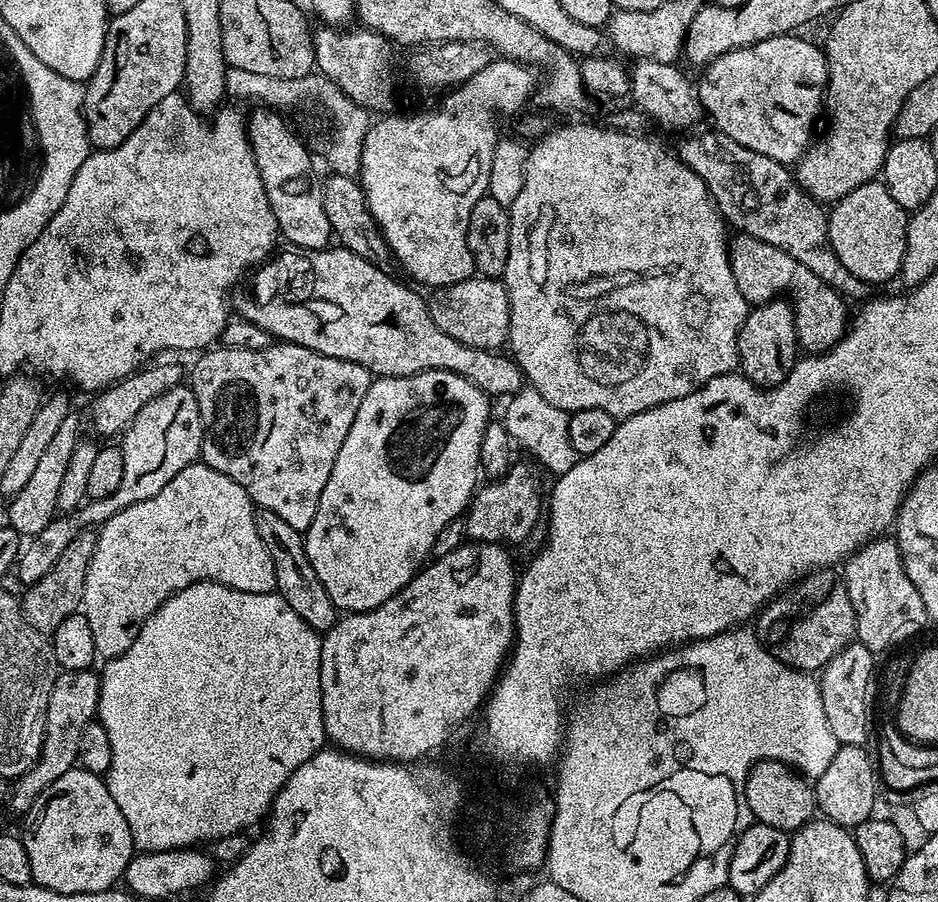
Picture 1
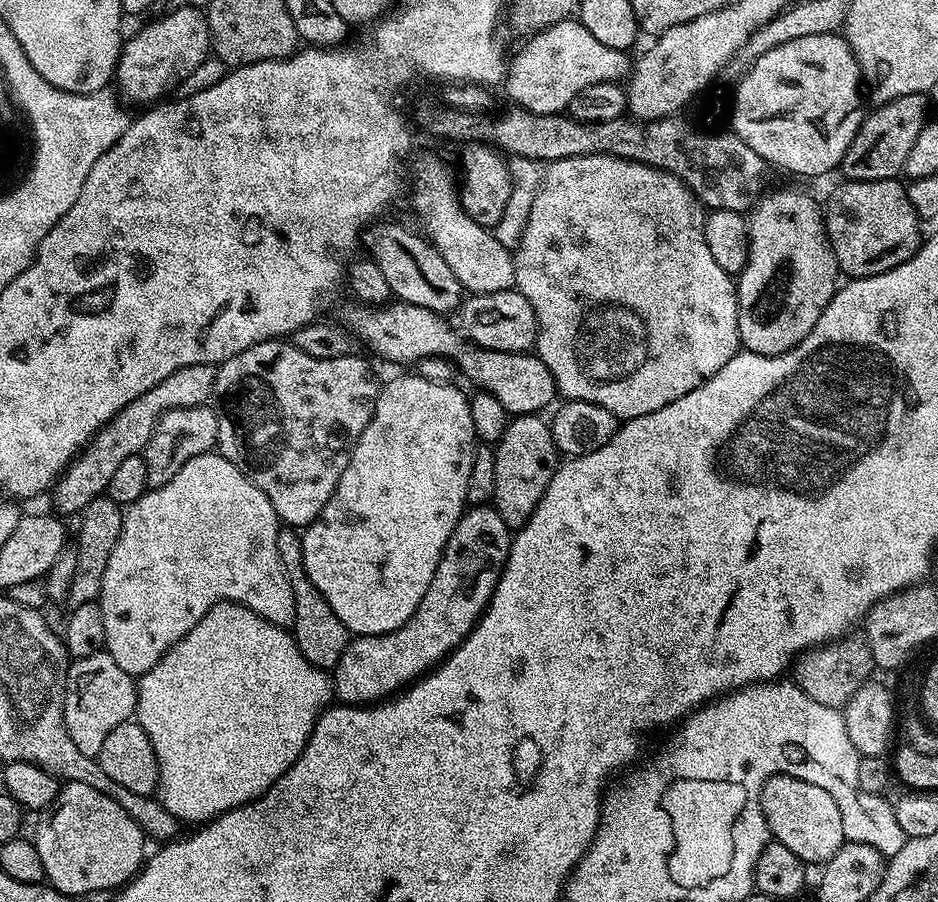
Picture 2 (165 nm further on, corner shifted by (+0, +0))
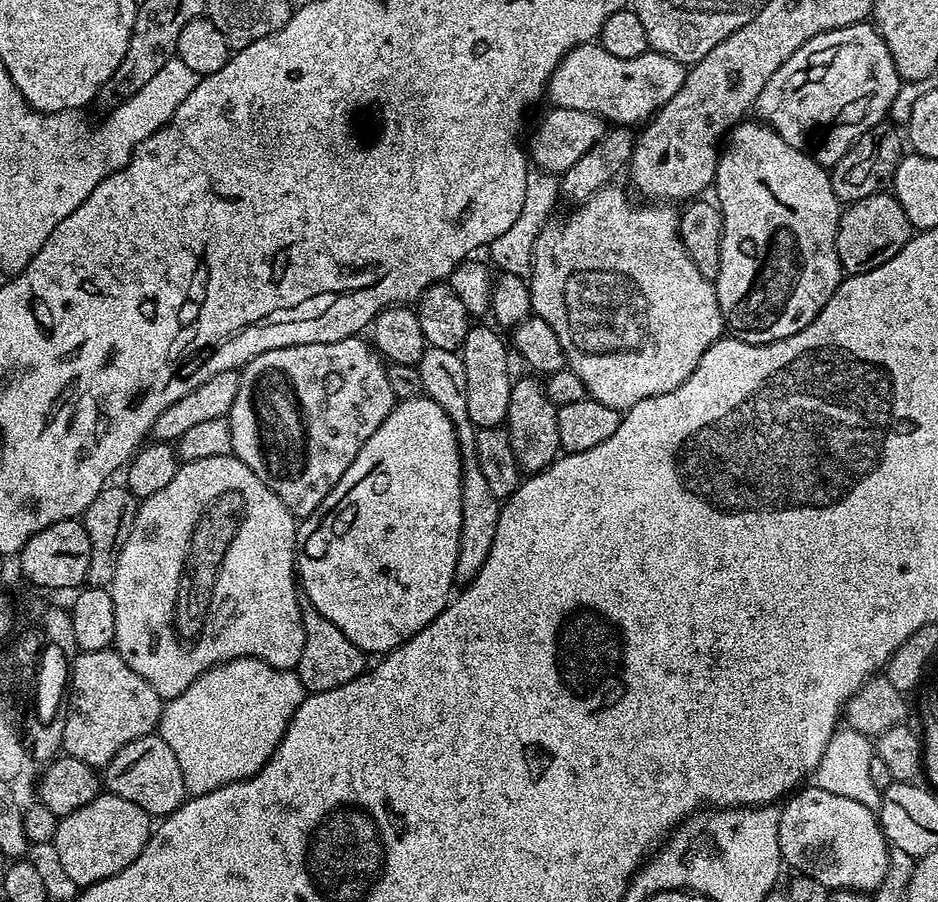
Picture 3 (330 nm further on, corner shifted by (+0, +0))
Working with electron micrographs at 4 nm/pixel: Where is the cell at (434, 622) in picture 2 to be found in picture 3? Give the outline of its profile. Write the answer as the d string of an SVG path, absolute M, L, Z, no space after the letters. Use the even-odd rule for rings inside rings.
M425 347L418 365L421 374L423 395L428 396L450 418L456 431L456 441L460 447L460 481L462 482L462 534L458 546L458 562L456 563L456 579L460 582L473 580L482 570L482 562L490 554L490 546L494 546L494 534L498 530L498 518L502 507L501 497L490 490L486 477L482 474L482 466L478 466L478 450L476 449L475 422L466 410L466 366L462 366L459 351L440 350Z

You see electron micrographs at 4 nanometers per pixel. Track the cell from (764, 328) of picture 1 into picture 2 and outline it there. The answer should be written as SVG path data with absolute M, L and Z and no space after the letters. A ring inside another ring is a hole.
M776 188L773 192L767 192L765 191L753 203L746 216L748 225L748 257L744 263L744 268L741 269L734 280L736 285L736 305L738 306L738 334L740 335L741 345L747 351L759 356L780 356L786 350L798 346L798 342L802 342L802 338L806 338L806 334L810 334L810 330L814 330L814 322L818 322L818 318L822 318L822 310L826 310L830 298L836 293L838 287L838 281L836 281L838 269L834 258L834 250L828 241L828 232L824 229L824 217L818 200L816 204L815 198L810 193L799 192L796 188Z

